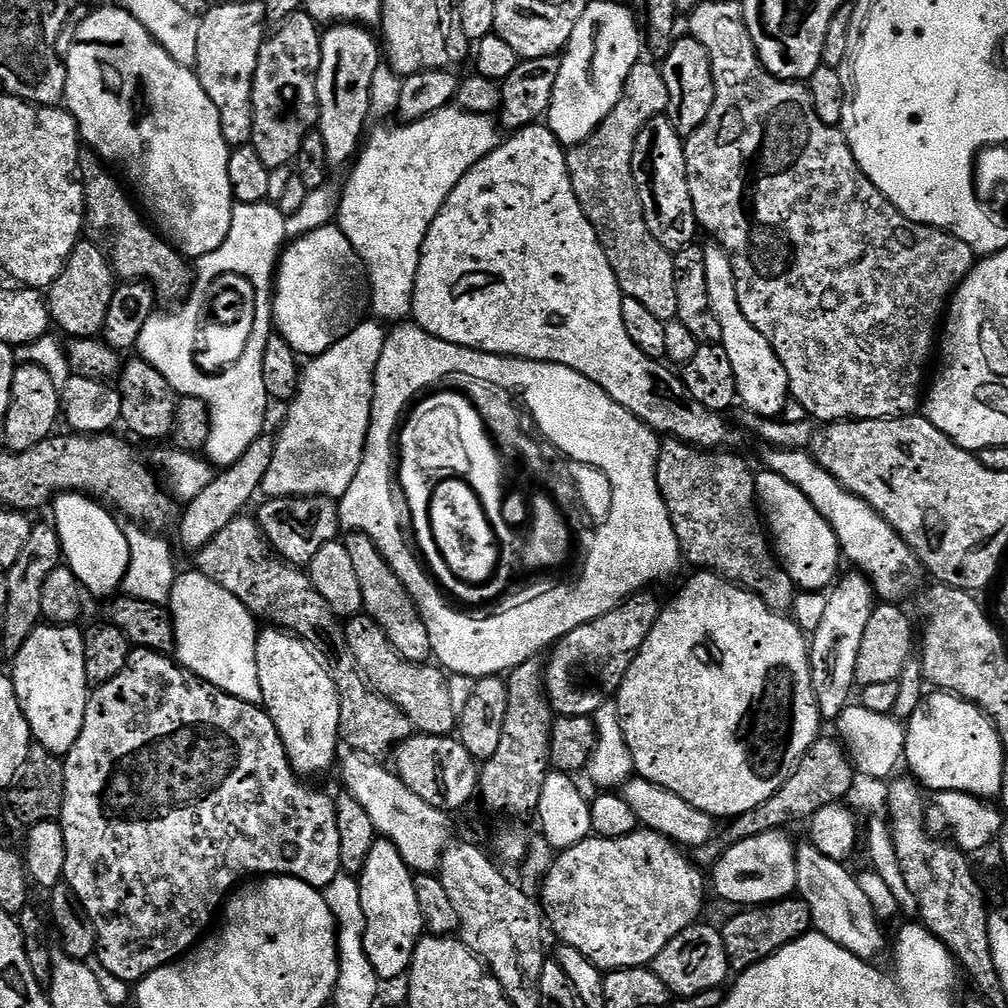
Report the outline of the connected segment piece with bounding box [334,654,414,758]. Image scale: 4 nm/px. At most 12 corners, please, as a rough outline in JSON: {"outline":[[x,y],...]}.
{"outline":[[351,655],[334,668],[340,739],[384,758],[414,734]]}

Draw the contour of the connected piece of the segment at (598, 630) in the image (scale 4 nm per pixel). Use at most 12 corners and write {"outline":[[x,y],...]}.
{"outline":[[645,590],[570,630],[544,666],[556,716],[619,692],[662,600]]}

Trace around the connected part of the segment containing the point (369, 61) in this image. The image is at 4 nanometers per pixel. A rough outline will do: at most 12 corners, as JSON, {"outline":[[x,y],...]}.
{"outline":[[367,27],[321,35],[318,130],[329,169],[357,159],[382,48]]}

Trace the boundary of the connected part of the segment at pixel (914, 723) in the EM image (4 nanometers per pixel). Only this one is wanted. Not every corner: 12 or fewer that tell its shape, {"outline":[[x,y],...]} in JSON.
{"outline":[[925,695],[907,771],[936,794],[1000,796],[1006,745],[977,704]]}

